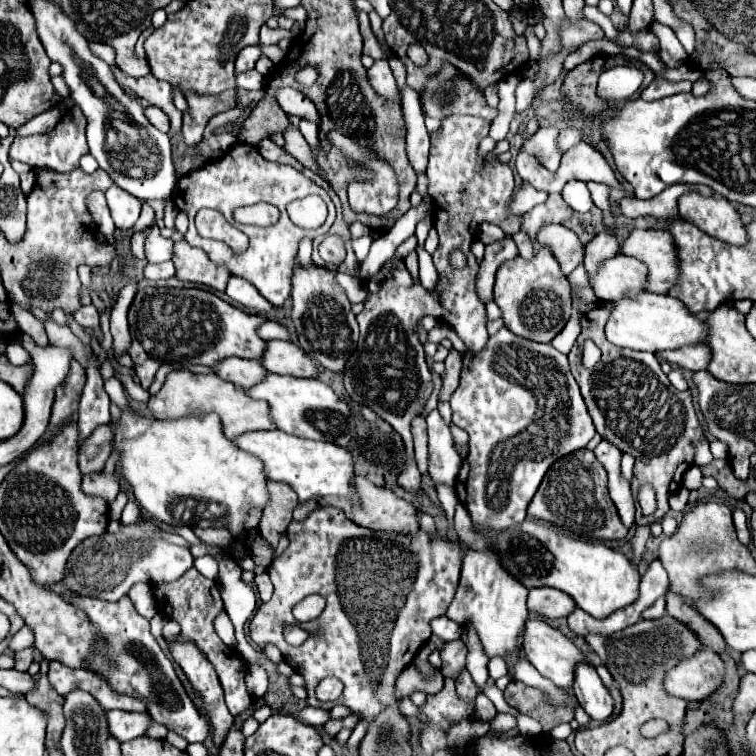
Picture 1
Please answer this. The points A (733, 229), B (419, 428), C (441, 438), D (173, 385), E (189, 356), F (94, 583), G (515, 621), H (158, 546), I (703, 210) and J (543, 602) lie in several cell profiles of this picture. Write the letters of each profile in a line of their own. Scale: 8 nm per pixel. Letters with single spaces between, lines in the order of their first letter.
A I
B
C
D
E
F H
G
J

